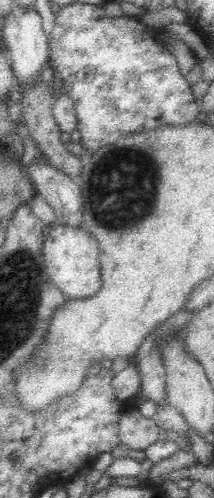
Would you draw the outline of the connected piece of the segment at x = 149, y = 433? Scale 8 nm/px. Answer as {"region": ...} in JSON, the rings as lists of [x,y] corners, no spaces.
{"region":[[[138,410],[121,415],[119,443],[141,456],[143,450],[161,439],[159,425],[154,419],[146,419]]]}

